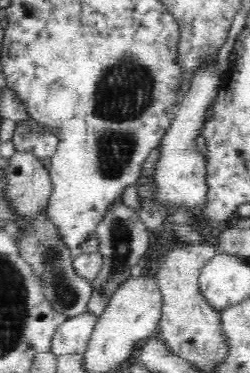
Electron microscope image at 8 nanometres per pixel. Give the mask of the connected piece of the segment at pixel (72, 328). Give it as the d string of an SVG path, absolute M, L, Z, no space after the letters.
M83 313L73 318L68 318L59 326L57 333L51 341L50 352L60 357L64 354L82 354L86 342L91 337L93 326L97 319L89 313Z

